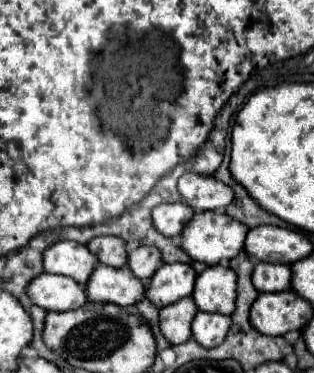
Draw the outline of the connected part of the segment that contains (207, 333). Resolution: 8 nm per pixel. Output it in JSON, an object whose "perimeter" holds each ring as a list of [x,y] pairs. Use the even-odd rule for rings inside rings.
{"perimeter":[[[198,312],[192,322],[192,336],[204,348],[214,348],[224,342],[230,324],[232,324],[230,316]]]}

